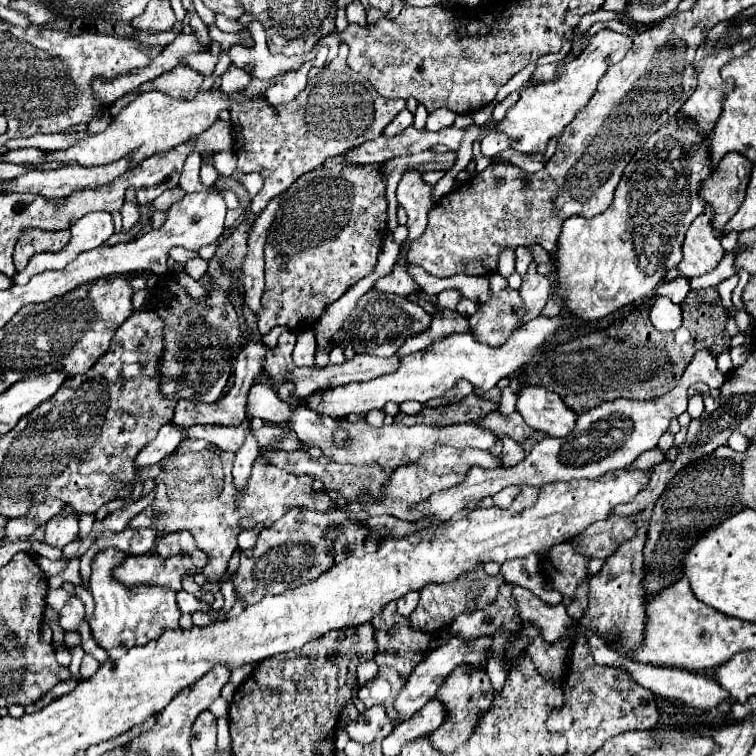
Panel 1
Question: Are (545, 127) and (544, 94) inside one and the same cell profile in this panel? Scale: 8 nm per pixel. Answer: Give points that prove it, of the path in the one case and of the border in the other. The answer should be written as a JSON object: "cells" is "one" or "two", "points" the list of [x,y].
{"cells":"one","points":[[543,119]]}

